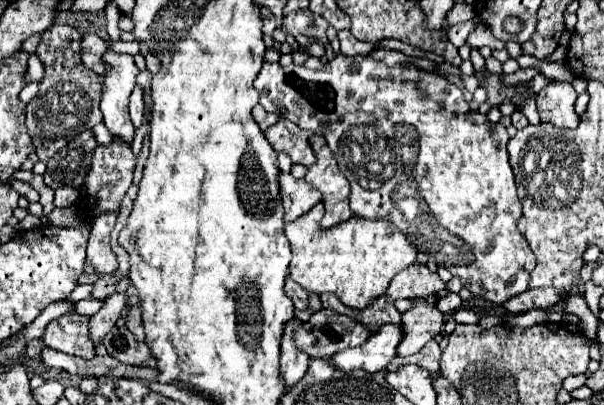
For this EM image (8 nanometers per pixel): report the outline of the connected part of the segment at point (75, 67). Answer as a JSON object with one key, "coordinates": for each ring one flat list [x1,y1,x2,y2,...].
{"coordinates":[[52,25,42,33,42,41,36,51,46,65,46,75,40,83,38,95,26,107,26,127,34,139,36,155,44,163,52,159,56,151,66,147,66,143,74,139,74,135,102,121,100,99,104,75,90,71,82,63,80,41,82,33,74,25]]}

